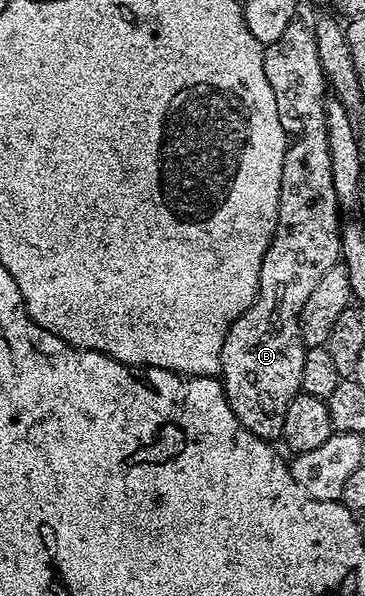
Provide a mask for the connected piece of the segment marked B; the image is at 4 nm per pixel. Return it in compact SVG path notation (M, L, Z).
M292 22L285 30L285 34L281 34L281 38L277 38L277 42L273 42L264 47L263 65L265 66L265 78L269 78L269 86L273 86L273 98L277 98L277 118L281 118L281 126L287 132L288 137L293 139L287 145L285 162L281 170L279 217L275 223L275 234L271 237L271 245L268 246L265 258L261 262L259 294L255 298L255 303L249 306L249 310L245 310L241 313L229 326L229 334L225 334L225 346L221 350L219 367L221 369L223 393L227 396L227 401L233 410L233 414L237 418L237 422L241 422L241 426L245 426L245 430L249 430L257 438L261 438L268 442L275 442L275 440L278 441L283 434L283 423L285 422L287 403L290 402L293 397L298 396L301 391L301 369L305 366L307 348L304 345L303 339L297 335L297 318L301 314L301 310L305 306L309 294L313 294L313 290L317 290L317 282L321 282L321 278L324 274L331 268L336 267L341 260L341 219L339 220L339 216L341 217L341 209L339 200L336 198L335 191L333 190L331 163L329 162L329 142L326 136L326 114L324 112L324 101L327 88L323 71L319 67L317 42L315 41L312 29L310 27L303 27L298 22Z

